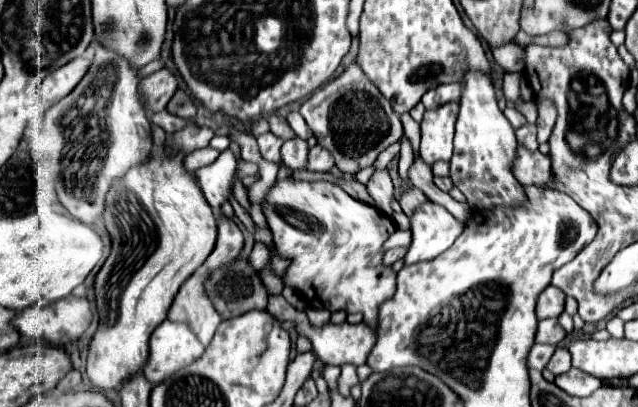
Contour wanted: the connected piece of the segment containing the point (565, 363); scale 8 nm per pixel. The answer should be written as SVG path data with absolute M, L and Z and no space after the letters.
M557 348L555 354L551 356L547 368L553 372L553 374L565 374L571 370L571 354L567 348Z

